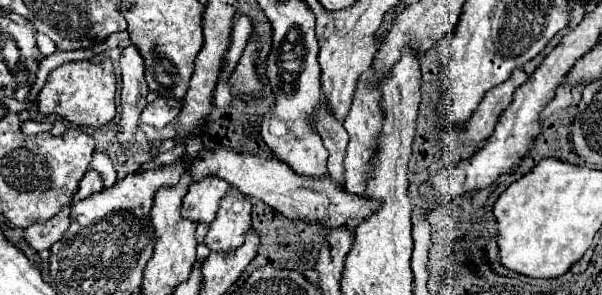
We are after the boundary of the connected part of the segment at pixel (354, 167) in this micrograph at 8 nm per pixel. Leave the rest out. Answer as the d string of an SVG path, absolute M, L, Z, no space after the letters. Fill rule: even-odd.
M360 78L354 88L354 98L352 98L352 108L350 114L344 120L344 128L350 136L348 144L348 154L344 160L346 168L346 192L350 194L362 194L366 188L366 162L370 162L370 154L374 154L374 134L382 130L382 114L378 114L378 90L370 86L366 78Z

